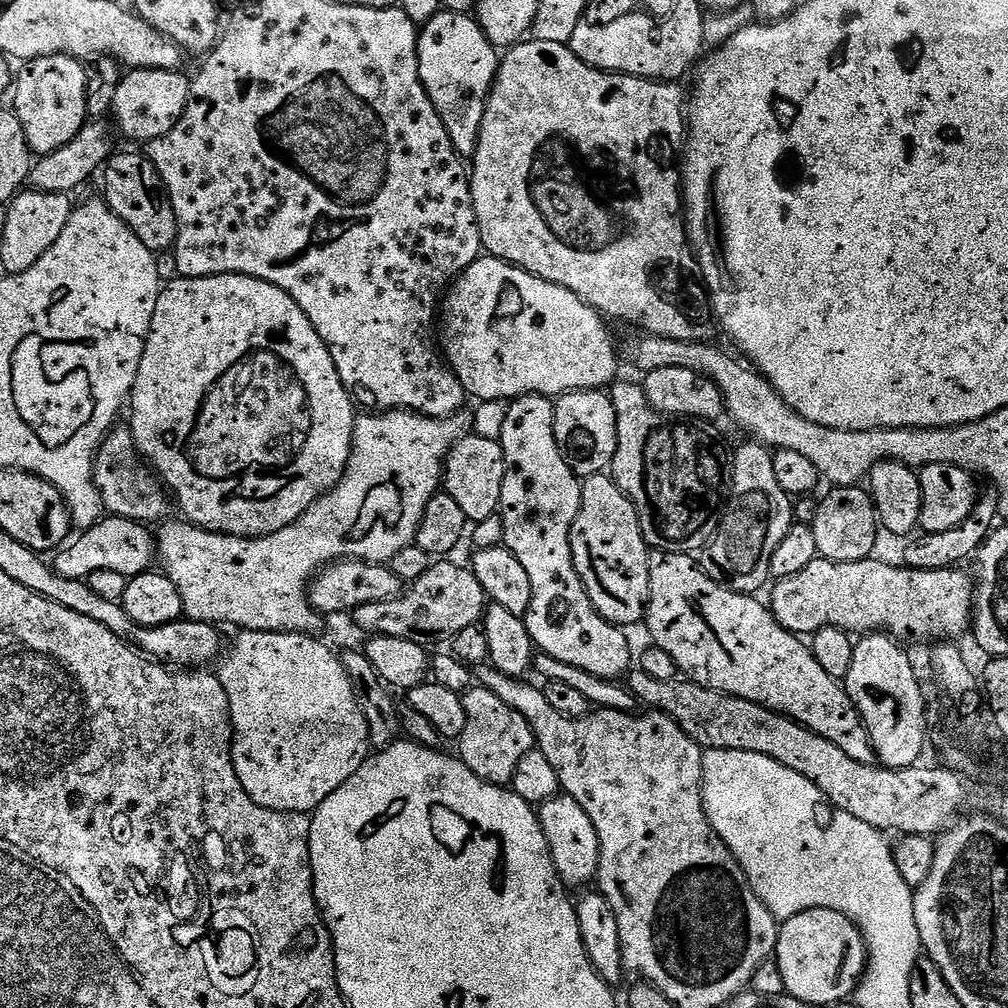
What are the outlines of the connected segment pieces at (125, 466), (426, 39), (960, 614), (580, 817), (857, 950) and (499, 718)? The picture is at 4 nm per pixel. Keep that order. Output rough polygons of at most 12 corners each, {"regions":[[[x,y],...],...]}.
{"regions":[[[113,428],[96,453],[96,489],[113,516],[148,526],[169,493]],[[471,15],[419,29],[420,81],[462,158],[500,64]],[[877,558],[776,580],[787,632],[952,642],[974,580]],[[572,796],[539,805],[569,889],[597,879],[600,839]],[[811,908],[780,924],[774,962],[805,1006],[840,1004],[869,960],[859,926]],[[483,686],[463,693],[459,759],[511,785],[537,747],[522,714]]]}

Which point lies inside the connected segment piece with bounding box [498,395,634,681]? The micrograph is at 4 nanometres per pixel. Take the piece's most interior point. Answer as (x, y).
(541, 495)

